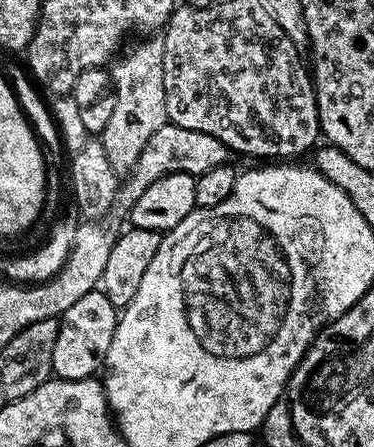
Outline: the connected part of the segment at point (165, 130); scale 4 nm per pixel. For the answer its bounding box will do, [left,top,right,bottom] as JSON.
[114,122,231,210]

